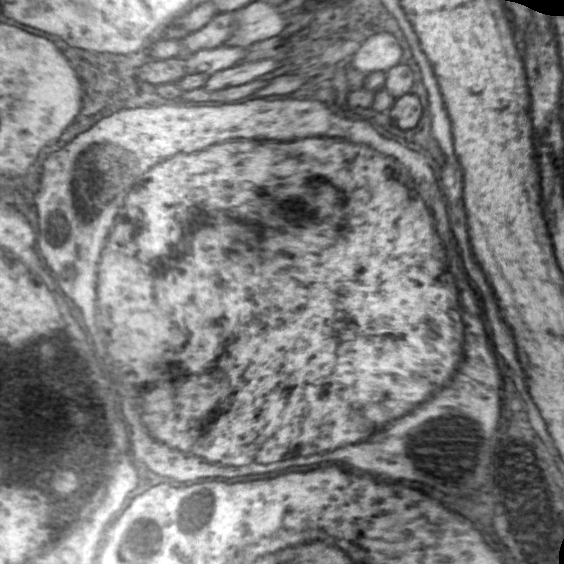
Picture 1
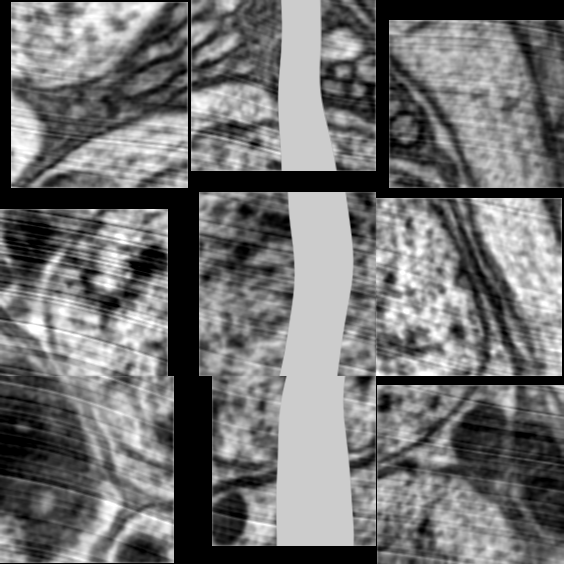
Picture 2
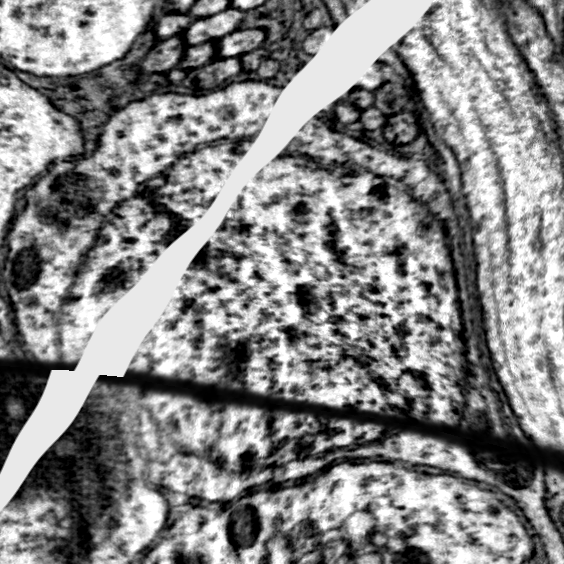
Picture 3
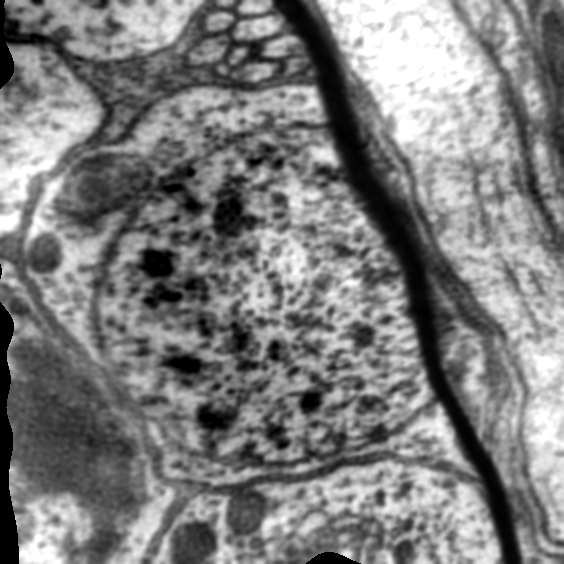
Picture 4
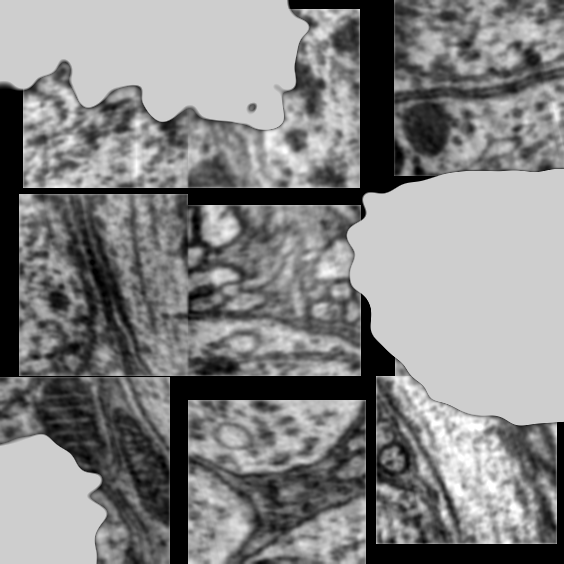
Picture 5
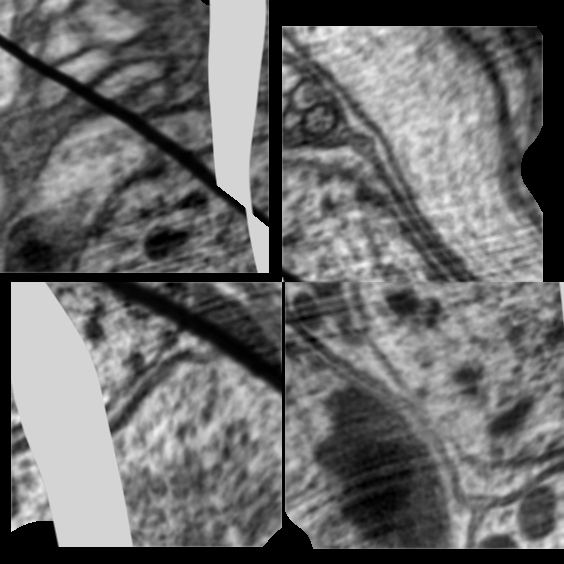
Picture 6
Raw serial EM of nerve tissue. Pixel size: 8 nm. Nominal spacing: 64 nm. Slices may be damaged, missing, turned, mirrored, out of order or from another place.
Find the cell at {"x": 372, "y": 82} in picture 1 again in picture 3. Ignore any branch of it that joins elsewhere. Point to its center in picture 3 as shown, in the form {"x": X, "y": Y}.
{"x": 364, "y": 99}

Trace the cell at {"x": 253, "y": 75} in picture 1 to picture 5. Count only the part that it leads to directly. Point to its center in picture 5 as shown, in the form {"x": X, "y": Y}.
{"x": 204, "y": 282}

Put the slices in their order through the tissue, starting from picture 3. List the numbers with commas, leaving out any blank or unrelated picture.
3, 4, 6, 5, 2, 1

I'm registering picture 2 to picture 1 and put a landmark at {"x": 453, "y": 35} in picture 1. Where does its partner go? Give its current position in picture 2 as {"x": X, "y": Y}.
{"x": 440, "y": 47}

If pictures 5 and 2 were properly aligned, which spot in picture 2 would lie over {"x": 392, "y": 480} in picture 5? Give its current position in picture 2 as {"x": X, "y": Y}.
{"x": 408, "y": 152}

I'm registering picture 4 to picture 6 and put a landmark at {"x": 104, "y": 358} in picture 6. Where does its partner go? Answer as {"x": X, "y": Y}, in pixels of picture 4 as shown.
{"x": 307, "y": 426}

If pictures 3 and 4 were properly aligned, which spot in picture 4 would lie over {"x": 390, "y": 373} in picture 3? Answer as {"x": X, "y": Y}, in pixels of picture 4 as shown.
{"x": 400, "y": 332}

